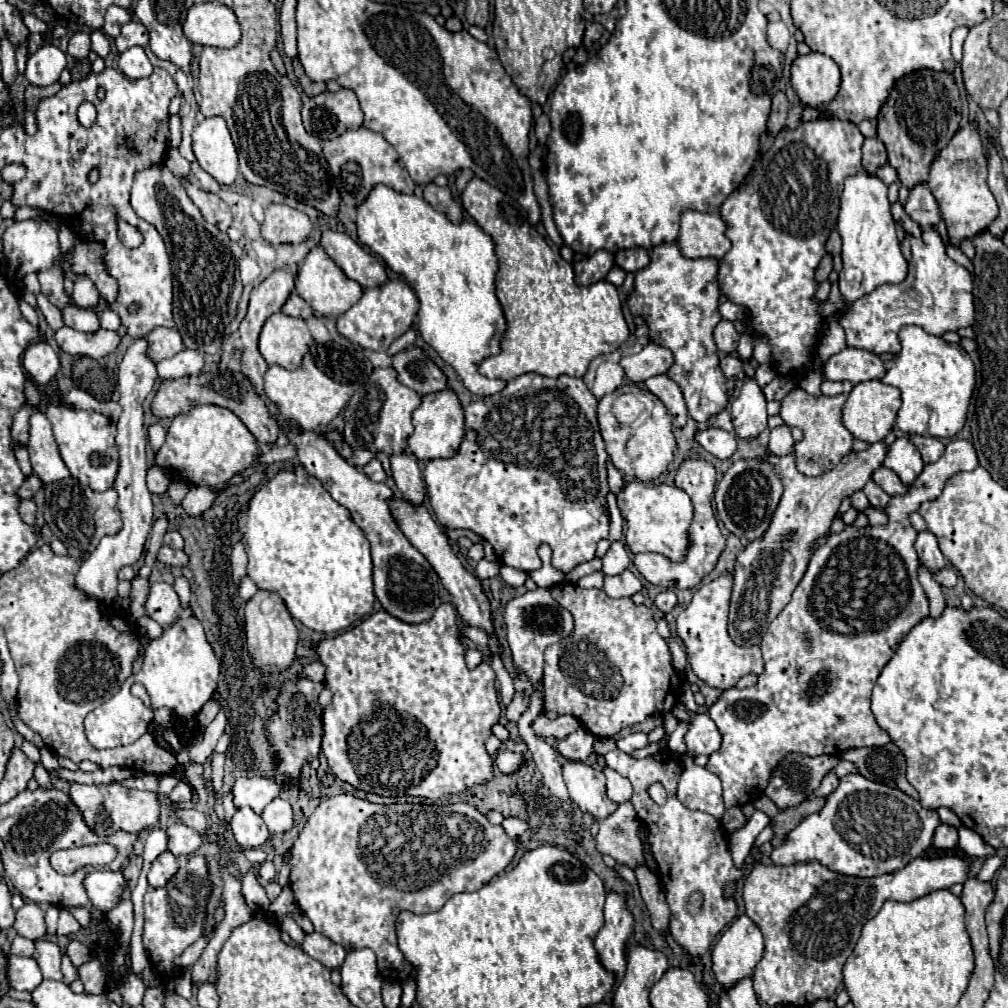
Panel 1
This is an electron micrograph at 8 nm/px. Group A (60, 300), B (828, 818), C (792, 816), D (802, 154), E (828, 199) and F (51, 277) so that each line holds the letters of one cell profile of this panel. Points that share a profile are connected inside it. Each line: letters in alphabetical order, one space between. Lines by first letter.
A F
B
C
D E

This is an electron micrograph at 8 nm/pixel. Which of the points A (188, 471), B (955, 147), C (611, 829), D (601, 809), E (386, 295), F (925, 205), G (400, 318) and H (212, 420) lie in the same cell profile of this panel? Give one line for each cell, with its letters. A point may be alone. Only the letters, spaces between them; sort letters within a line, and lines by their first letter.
A H
B
C
D
E G
F

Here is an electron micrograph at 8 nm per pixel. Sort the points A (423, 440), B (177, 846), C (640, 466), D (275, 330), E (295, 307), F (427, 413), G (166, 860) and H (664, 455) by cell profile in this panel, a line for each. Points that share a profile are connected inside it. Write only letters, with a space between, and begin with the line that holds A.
A F
B
C H
D
E
G

